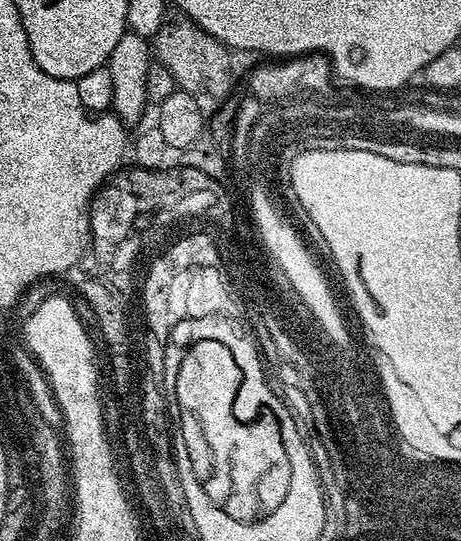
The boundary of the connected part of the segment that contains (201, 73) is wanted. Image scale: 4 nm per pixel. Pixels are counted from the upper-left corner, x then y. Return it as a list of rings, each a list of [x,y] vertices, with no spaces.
[[[179,18],[176,24],[164,23],[153,37],[153,56],[158,63],[165,65],[169,74],[173,74],[175,83],[180,89],[194,94],[209,95],[231,90],[227,82],[233,75],[232,49],[225,47],[220,40],[213,38],[186,18]]]

